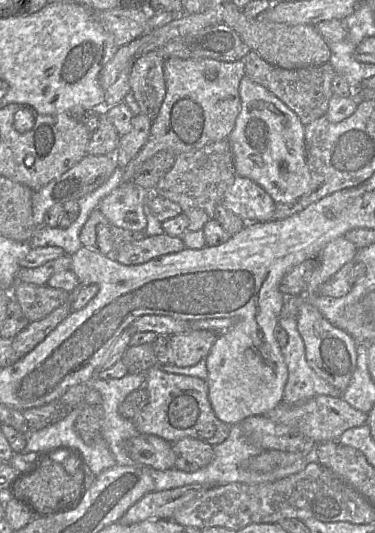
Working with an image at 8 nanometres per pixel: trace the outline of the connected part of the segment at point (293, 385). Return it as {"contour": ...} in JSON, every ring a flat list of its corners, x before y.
{"contour":[[279,317,278,324,287,334,287,344,282,348,281,353,288,376,281,403,295,405,319,395,342,397,341,391,320,378,309,366,303,340,297,331,296,320]]}

